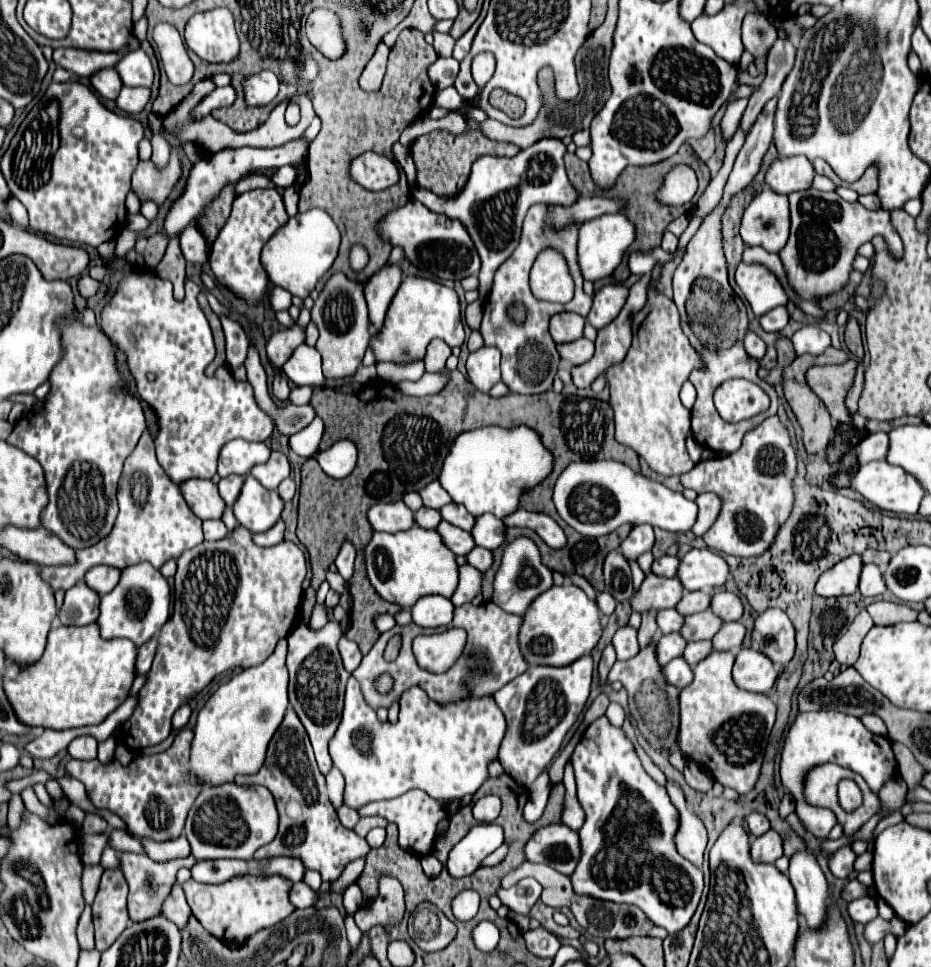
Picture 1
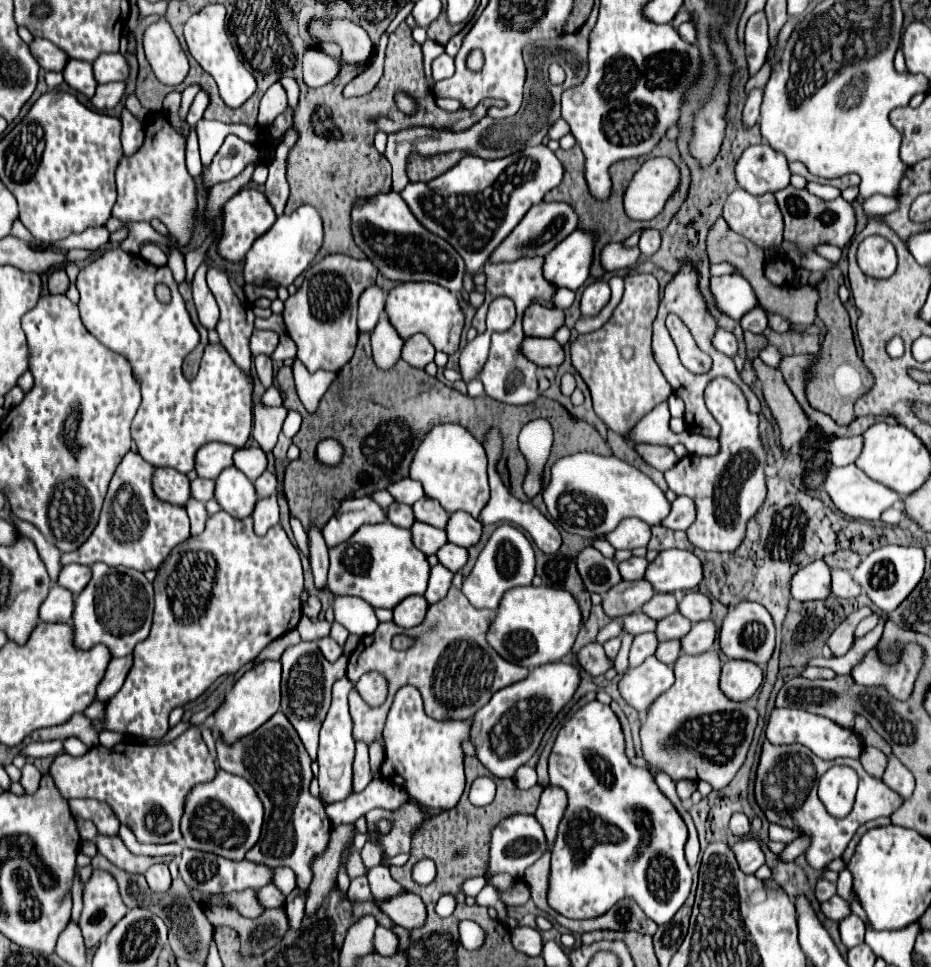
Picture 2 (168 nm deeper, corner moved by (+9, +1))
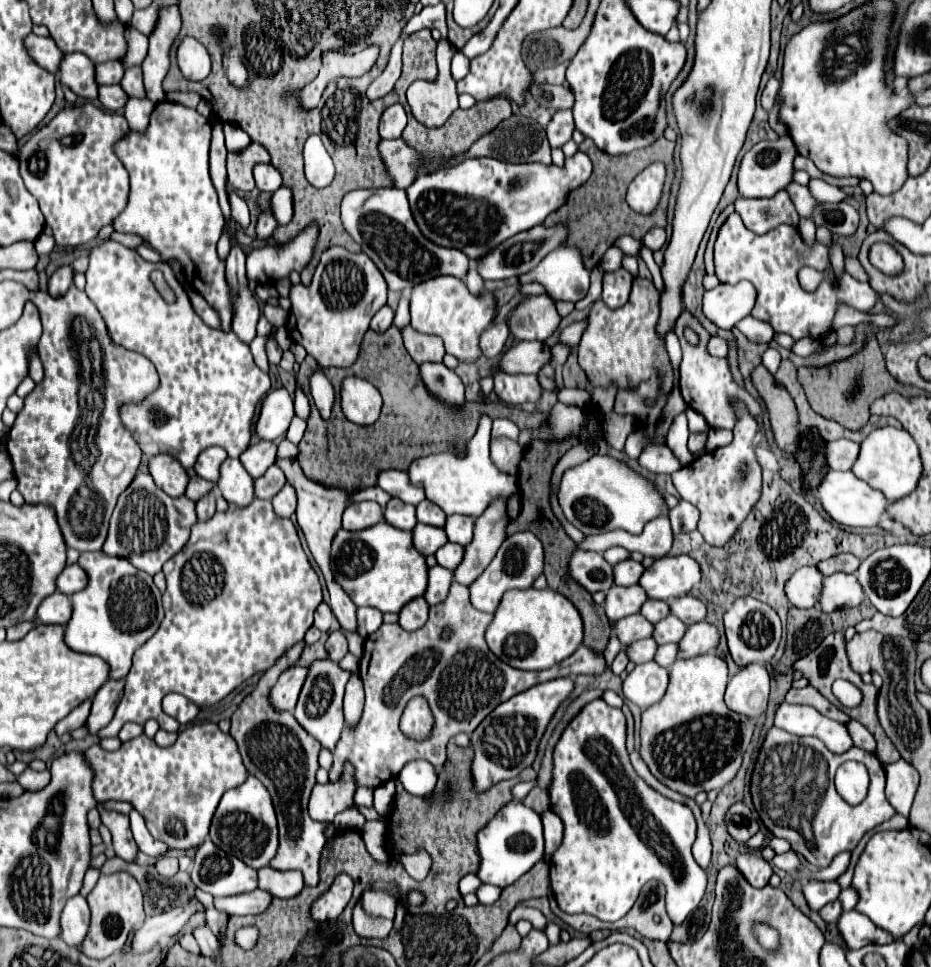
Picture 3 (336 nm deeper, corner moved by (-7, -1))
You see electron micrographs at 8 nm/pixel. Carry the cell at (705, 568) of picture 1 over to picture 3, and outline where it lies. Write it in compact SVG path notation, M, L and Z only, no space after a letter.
M664 556L640 576L640 586L652 600L678 598L700 582L700 566L688 556Z

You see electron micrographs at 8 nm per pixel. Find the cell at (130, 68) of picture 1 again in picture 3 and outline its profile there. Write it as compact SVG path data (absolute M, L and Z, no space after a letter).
M104 62L94 66L96 72L96 82L98 84L118 84L120 78L124 76L124 68L120 62Z

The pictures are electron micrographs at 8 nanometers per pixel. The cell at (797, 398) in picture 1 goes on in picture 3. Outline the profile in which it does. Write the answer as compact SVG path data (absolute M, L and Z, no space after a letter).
M756 366L750 374L754 388L762 396L766 410L768 410L768 420L774 432L774 442L780 450L794 452L798 444L798 412L794 406L792 396L784 386L780 386L774 376L764 368Z

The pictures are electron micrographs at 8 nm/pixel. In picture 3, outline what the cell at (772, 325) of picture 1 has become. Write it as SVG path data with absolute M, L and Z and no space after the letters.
M746 316L744 320L740 320L740 324L736 324L736 328L750 340L750 342L756 342L756 344L768 344L774 336L774 330L770 324L762 322L762 320L756 320L752 316Z

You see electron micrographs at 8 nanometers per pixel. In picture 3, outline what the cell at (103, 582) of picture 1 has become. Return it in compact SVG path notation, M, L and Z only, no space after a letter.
M78 564L66 566L62 574L56 578L58 592L64 592L68 596L74 592L80 592L84 586L86 586L86 572Z

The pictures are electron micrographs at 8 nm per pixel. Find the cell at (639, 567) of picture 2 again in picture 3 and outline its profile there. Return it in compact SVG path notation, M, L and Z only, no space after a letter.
M624 560L624 562L616 564L616 566L614 566L616 586L632 586L632 584L638 584L642 572L644 572L644 566L642 566L640 562Z

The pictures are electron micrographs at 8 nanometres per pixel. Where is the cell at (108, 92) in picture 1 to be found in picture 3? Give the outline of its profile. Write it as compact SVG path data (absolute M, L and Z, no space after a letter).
M64 54L58 66L62 86L68 86L76 96L86 100L98 98L98 84L94 80L94 64L84 54Z

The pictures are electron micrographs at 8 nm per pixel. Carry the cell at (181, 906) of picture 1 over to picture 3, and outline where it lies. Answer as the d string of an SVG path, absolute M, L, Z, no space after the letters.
M160 856L160 858L156 860L154 868L158 870L158 874L170 878L170 876L174 876L174 874L178 872L178 860L176 860L174 856Z

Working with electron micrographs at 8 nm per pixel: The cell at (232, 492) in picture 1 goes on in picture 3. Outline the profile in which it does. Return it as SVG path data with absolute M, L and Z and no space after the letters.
M192 476L190 482L188 482L188 490L184 492L184 496L190 498L190 500L200 500L212 488L214 488L212 482L208 482L204 478L198 478L198 476Z

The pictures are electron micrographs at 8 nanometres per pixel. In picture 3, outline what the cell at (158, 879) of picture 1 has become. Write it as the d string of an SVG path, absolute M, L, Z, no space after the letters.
M98 804L98 812L112 834L112 846L116 850L116 856L120 856L126 862L134 862L138 846L132 838L128 816L122 812L116 812L116 810L106 810L102 804Z

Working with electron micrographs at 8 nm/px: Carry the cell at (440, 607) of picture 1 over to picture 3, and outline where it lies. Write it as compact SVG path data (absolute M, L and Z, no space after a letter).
M420 596L420 598L414 598L412 602L408 602L408 604L404 604L402 606L402 610L400 610L400 620L398 620L398 624L404 628L404 630L408 630L408 632L412 632L412 630L418 630L418 628L422 628L424 624L426 624L426 620L428 620L428 604L426 604L426 600Z

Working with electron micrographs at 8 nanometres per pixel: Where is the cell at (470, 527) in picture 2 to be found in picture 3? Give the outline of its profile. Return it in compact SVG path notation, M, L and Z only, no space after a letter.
M452 514L452 516L446 518L444 532L446 532L448 542L456 542L456 544L464 546L464 544L468 544L472 540L472 518Z

